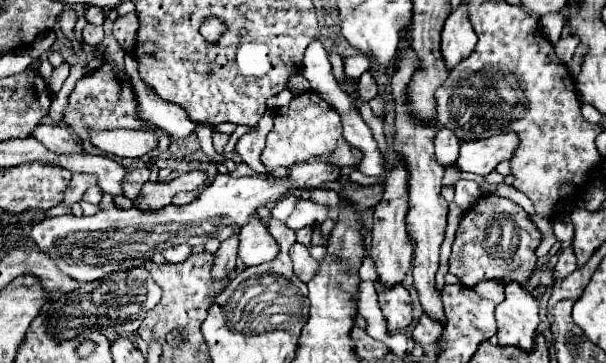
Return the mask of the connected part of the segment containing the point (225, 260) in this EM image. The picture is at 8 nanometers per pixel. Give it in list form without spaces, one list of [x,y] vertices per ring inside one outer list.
[[[231,236],[231,240],[225,240],[221,244],[221,248],[217,250],[215,254],[215,264],[213,264],[213,280],[223,280],[225,276],[231,274],[231,270],[235,268],[237,264],[237,236]]]

